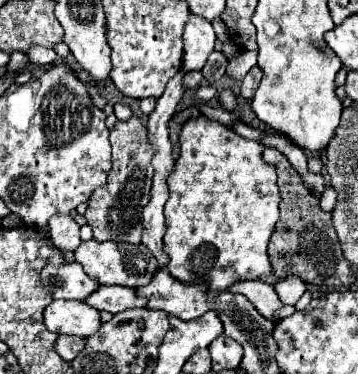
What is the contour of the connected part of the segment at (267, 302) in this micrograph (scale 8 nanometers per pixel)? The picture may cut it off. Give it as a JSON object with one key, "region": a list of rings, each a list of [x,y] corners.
{"region":[[[263,281],[237,283],[237,285],[231,285],[229,291],[231,291],[231,293],[241,293],[241,295],[245,295],[265,319],[273,319],[275,311],[283,307],[283,303],[281,303],[275,287],[269,285],[269,283],[263,283]]]}

